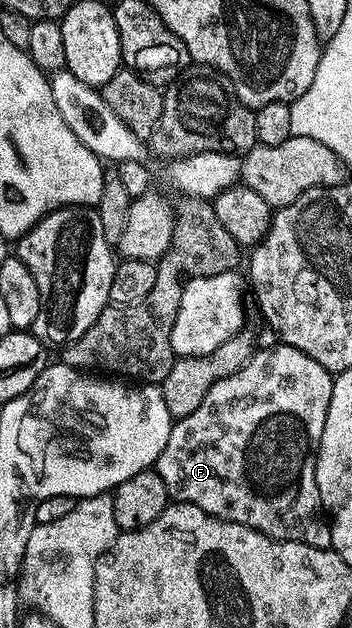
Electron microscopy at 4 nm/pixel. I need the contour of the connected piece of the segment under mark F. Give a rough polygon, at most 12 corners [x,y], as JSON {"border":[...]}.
{"border":[[281,342],[173,421],[171,501],[329,548],[334,376]]}

